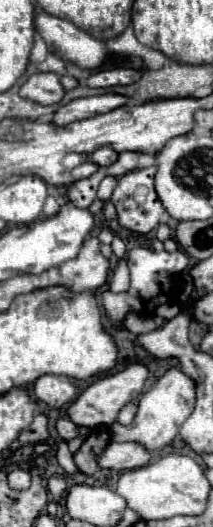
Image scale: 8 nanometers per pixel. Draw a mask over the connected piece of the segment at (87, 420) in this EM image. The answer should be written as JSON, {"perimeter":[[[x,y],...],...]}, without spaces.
{"perimeter":[[[130,364],[126,366],[124,370],[116,372],[116,374],[110,374],[110,376],[104,376],[100,378],[98,382],[94,382],[92,386],[88,386],[68,408],[68,416],[74,424],[78,426],[86,426],[86,428],[94,428],[94,426],[100,426],[100,424],[114,424],[116,418],[118,418],[118,412],[132,400],[140,398],[144,386],[146,386],[146,380],[150,376],[150,370],[148,366],[144,364]]]}

